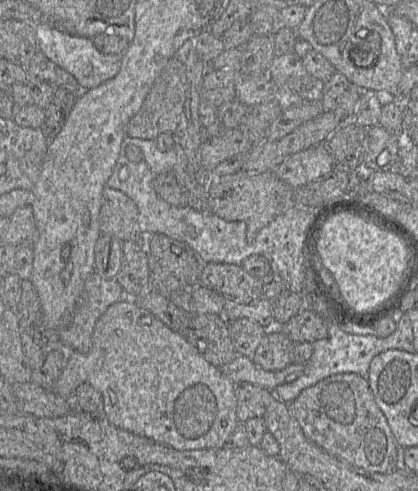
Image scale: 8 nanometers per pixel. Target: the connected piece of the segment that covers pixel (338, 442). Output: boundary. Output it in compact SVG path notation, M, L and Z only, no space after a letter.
M356 373L329 376L304 389L289 403L305 436L337 458L369 472L396 470L397 442L387 419L375 402L369 383Z

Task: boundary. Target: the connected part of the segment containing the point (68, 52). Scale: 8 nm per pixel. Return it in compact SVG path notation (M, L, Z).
M45 23L35 26L37 50L40 50L51 62L75 77L81 91L98 87L114 78L122 64L122 55L105 55L99 52L92 39L62 33Z

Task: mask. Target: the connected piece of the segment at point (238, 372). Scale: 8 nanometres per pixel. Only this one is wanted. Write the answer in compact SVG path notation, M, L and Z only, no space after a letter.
M238 355L219 369L235 384L247 382L274 392L278 386L291 383L300 377L305 370L305 364L292 363L283 370L266 371L256 365L252 358Z

